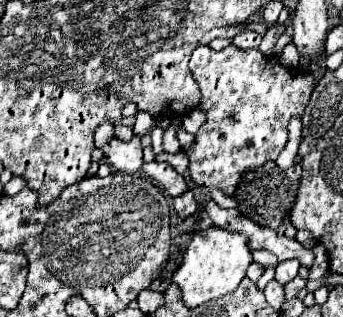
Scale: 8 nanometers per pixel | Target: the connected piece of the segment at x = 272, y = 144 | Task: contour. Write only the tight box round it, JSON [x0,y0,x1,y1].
[187,45,315,195]

